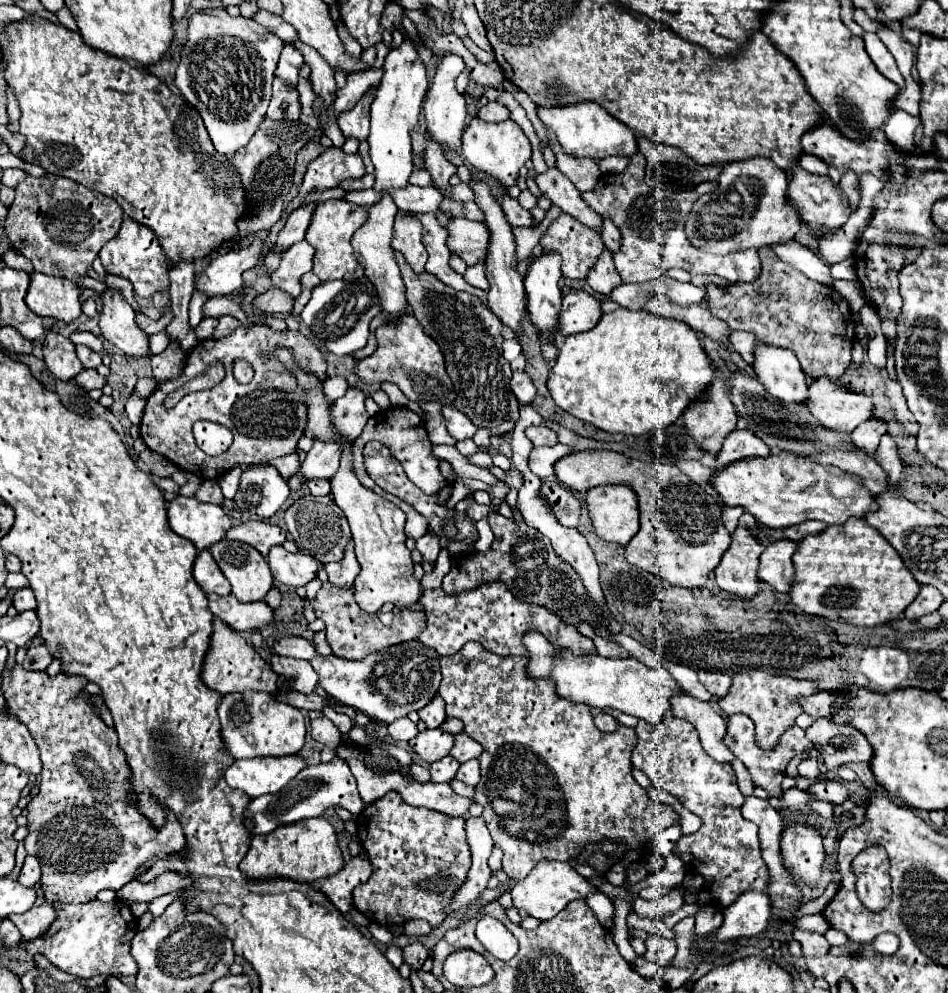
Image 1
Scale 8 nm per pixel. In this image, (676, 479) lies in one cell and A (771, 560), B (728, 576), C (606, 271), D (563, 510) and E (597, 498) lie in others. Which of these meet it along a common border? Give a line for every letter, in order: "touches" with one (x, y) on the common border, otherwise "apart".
A: apart
B: touches (722, 556)
C: apart
D: touches (568, 487)
E: touches (637, 499)

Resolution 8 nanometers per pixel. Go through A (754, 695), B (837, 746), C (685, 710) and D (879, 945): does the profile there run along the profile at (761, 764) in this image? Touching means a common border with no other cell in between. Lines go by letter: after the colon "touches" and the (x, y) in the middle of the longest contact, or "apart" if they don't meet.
A: touches (755, 730)
B: touches (808, 738)
C: touches (725, 744)
D: apart

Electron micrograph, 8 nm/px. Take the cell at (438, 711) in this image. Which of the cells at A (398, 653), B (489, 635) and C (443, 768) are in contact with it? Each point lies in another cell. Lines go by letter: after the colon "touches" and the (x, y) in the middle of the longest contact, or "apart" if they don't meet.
A: touches (427, 702)
B: apart
C: apart

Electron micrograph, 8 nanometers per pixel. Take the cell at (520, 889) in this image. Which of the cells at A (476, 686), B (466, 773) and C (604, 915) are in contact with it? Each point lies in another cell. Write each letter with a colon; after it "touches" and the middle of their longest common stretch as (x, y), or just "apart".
A: touches (538, 863)
B: apart
C: touches (591, 893)

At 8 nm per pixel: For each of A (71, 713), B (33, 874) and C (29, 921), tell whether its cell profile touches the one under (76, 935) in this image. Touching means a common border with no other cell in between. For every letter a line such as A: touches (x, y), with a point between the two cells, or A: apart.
A: touches (74, 903)
B: apart
C: touches (48, 925)

